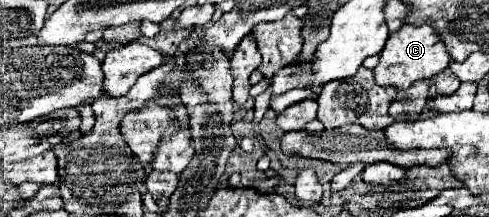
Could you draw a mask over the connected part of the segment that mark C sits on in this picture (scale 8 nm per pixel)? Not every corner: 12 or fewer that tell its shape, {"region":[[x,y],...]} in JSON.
{"region":[[431,25],[391,33],[379,65],[379,85],[407,89],[449,65]]}

